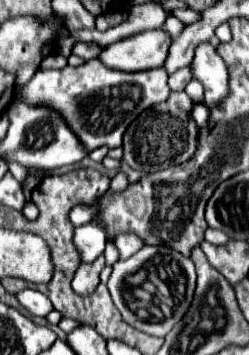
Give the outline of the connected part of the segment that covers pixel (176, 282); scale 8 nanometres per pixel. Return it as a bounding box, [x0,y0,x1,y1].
[107,245,195,337]

